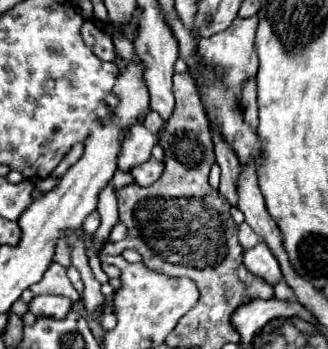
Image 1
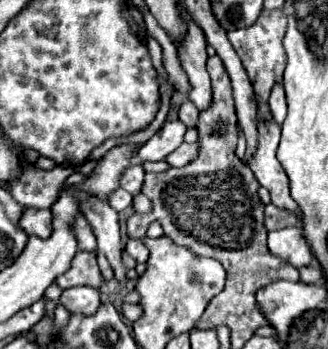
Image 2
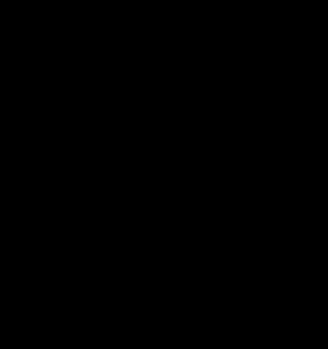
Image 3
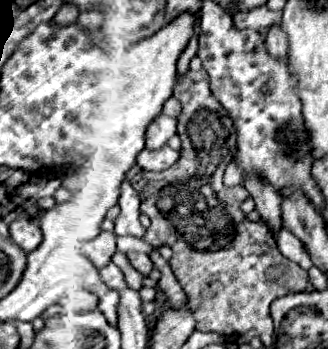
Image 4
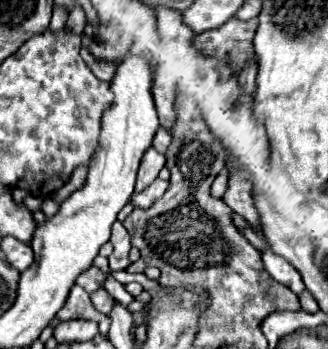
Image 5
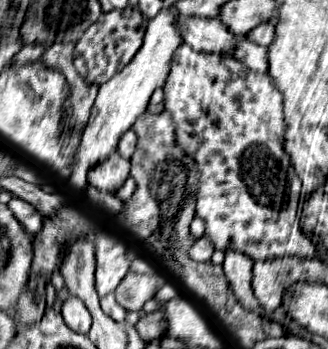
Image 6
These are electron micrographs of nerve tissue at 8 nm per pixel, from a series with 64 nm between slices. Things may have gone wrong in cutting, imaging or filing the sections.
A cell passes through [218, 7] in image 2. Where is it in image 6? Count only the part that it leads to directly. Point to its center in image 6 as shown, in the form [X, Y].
[240, 16]

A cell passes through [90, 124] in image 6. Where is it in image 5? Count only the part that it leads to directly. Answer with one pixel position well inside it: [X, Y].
[65, 248]

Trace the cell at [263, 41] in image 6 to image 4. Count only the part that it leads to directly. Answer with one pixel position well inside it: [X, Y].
[278, 0]

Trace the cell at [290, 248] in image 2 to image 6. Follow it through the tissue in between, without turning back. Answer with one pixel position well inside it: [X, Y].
[271, 279]

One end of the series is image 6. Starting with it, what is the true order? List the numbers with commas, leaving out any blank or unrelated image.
6, 4, 5, 1, 2

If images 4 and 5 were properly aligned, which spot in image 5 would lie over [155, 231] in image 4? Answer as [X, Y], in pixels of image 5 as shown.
[145, 260]

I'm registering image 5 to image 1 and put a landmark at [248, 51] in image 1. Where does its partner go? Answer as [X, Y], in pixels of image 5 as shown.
[243, 52]

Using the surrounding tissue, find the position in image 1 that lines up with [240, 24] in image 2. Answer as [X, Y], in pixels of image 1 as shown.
[212, 33]

